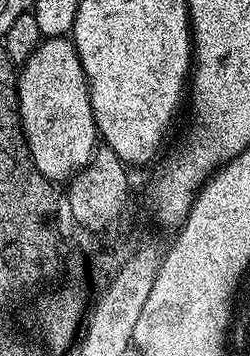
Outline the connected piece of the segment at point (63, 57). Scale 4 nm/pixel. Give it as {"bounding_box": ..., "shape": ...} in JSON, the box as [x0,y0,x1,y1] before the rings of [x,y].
{"bounding_box":[16,36,98,182],"shape":[[[62,36],[41,39],[30,58],[19,65],[16,97],[20,103],[24,140],[34,166],[53,182],[71,180],[91,160],[98,147],[88,80],[71,39]]]}

